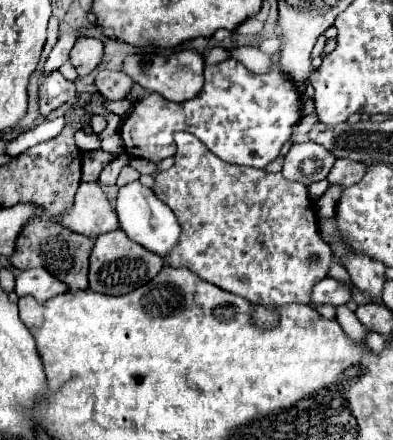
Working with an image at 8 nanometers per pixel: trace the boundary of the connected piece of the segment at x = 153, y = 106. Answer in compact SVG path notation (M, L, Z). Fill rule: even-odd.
M280 51L272 55L272 65L266 73L252 73L236 59L224 59L216 65L204 67L204 87L198 97L182 103L172 103L164 99L162 95L150 93L142 101L138 101L130 115L124 117L120 135L124 139L124 149L130 157L142 157L154 163L160 163L166 157L172 157L172 133L176 131L188 131L196 135L216 157L220 157L226 163L236 165L248 165L264 169L270 161L274 161L282 147L290 143L294 127L298 125L302 117L302 97L296 89L296 85L280 71Z

